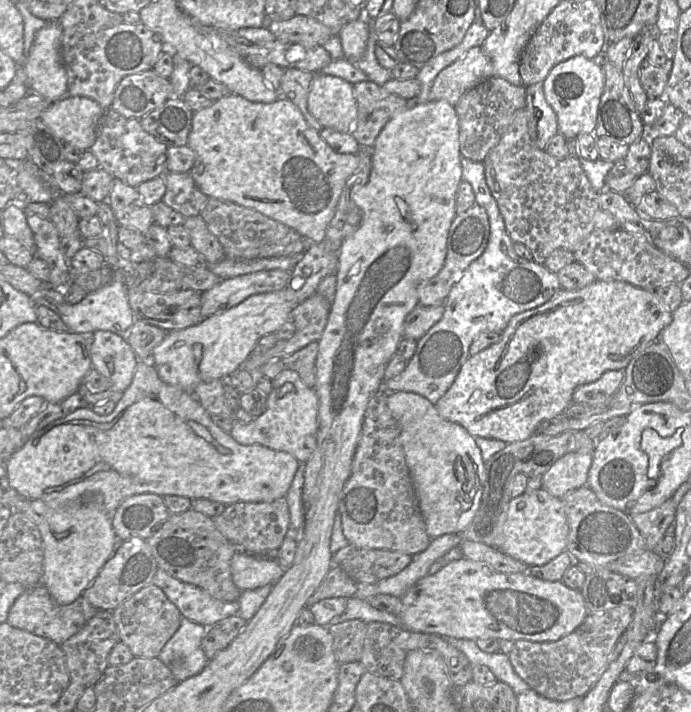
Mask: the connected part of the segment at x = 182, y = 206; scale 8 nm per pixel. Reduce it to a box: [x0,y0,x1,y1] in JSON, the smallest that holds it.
[162,172,209,218]

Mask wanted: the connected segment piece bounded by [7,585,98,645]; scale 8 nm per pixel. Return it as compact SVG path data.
M38 585L26 590L12 605L7 622L13 627L28 631L62 645L76 634L97 612L83 596L68 605L59 605L51 597L47 588Z

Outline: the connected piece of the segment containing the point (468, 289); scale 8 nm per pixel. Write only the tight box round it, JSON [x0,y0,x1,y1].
[384,155,562,405]

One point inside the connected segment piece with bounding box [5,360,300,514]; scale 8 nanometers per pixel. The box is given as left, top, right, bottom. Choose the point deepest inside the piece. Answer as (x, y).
(159, 439)

